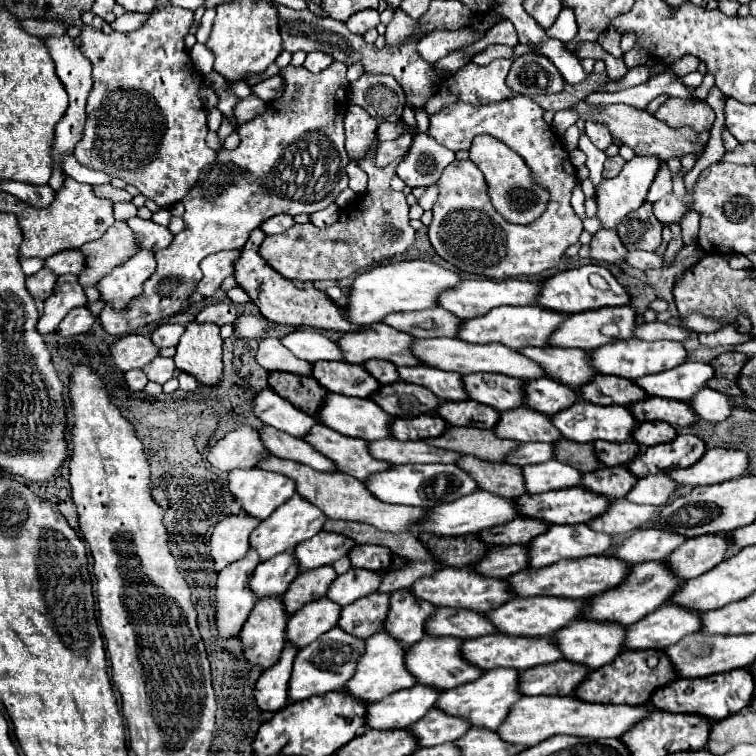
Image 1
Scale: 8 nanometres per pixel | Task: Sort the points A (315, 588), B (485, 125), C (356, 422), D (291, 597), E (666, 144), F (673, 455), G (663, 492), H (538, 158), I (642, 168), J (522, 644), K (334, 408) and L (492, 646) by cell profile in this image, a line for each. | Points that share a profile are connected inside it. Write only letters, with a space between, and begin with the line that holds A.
A D
B H
C K
E
F
G
I
J L

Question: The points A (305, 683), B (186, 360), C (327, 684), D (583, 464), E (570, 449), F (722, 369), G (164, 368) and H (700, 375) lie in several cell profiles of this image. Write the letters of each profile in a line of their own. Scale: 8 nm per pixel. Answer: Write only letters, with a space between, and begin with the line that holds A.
A C
B
D E
F
G
H

